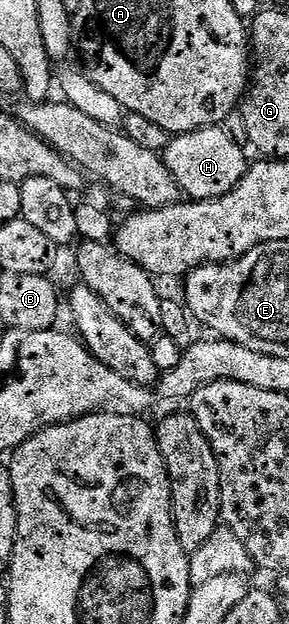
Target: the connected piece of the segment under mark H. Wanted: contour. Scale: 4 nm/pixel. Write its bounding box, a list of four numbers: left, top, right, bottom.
[161,125,249,202]

